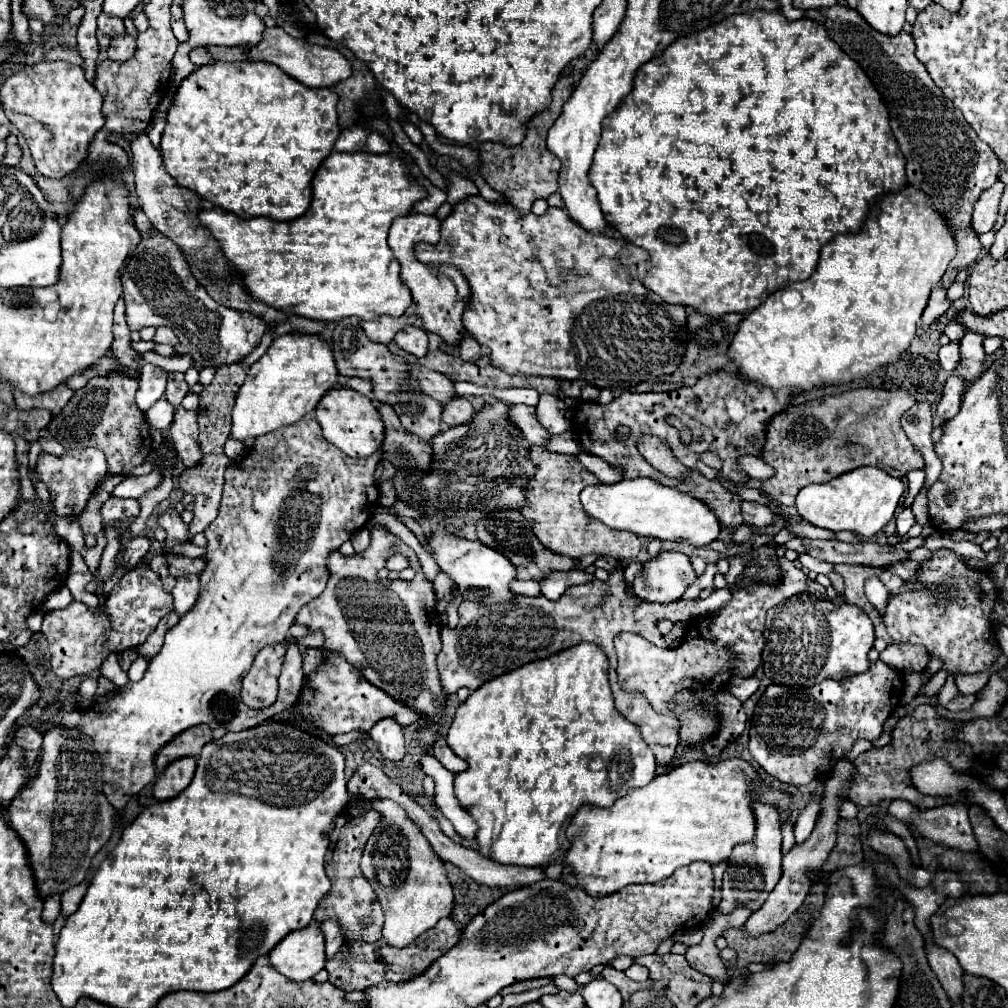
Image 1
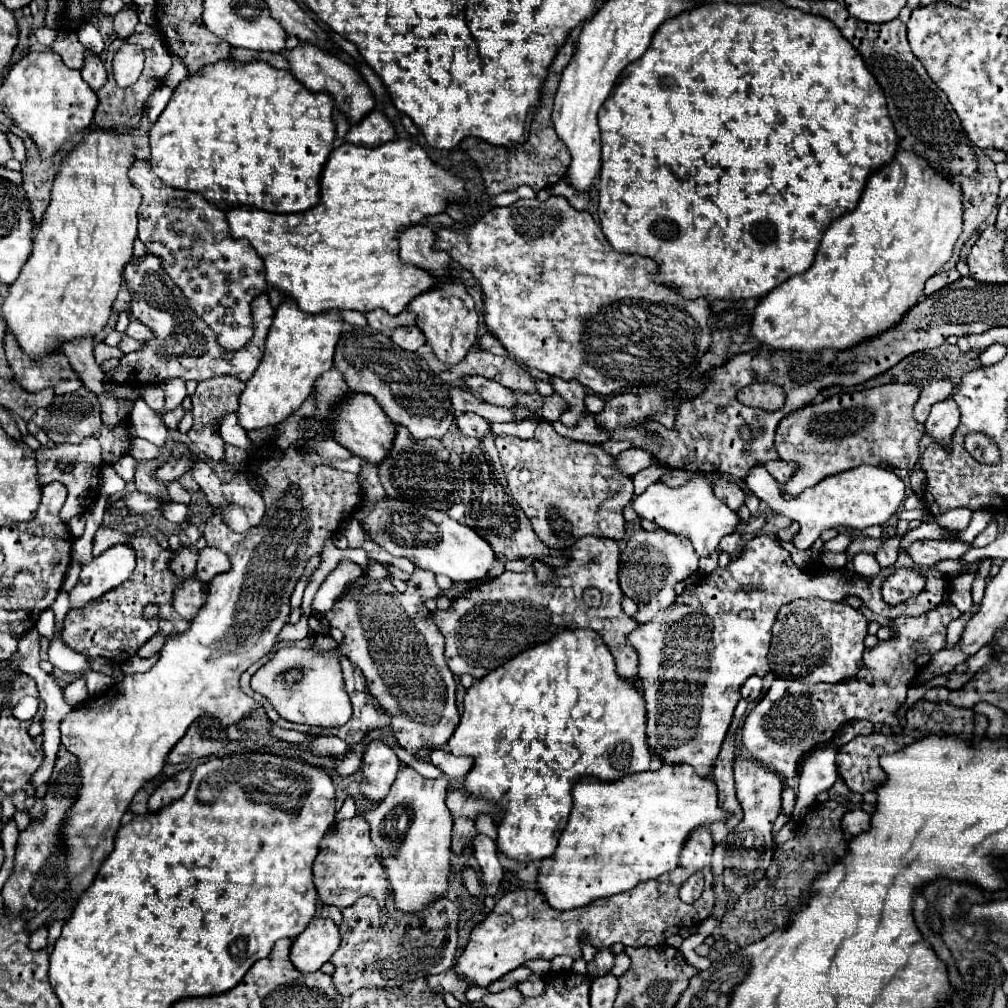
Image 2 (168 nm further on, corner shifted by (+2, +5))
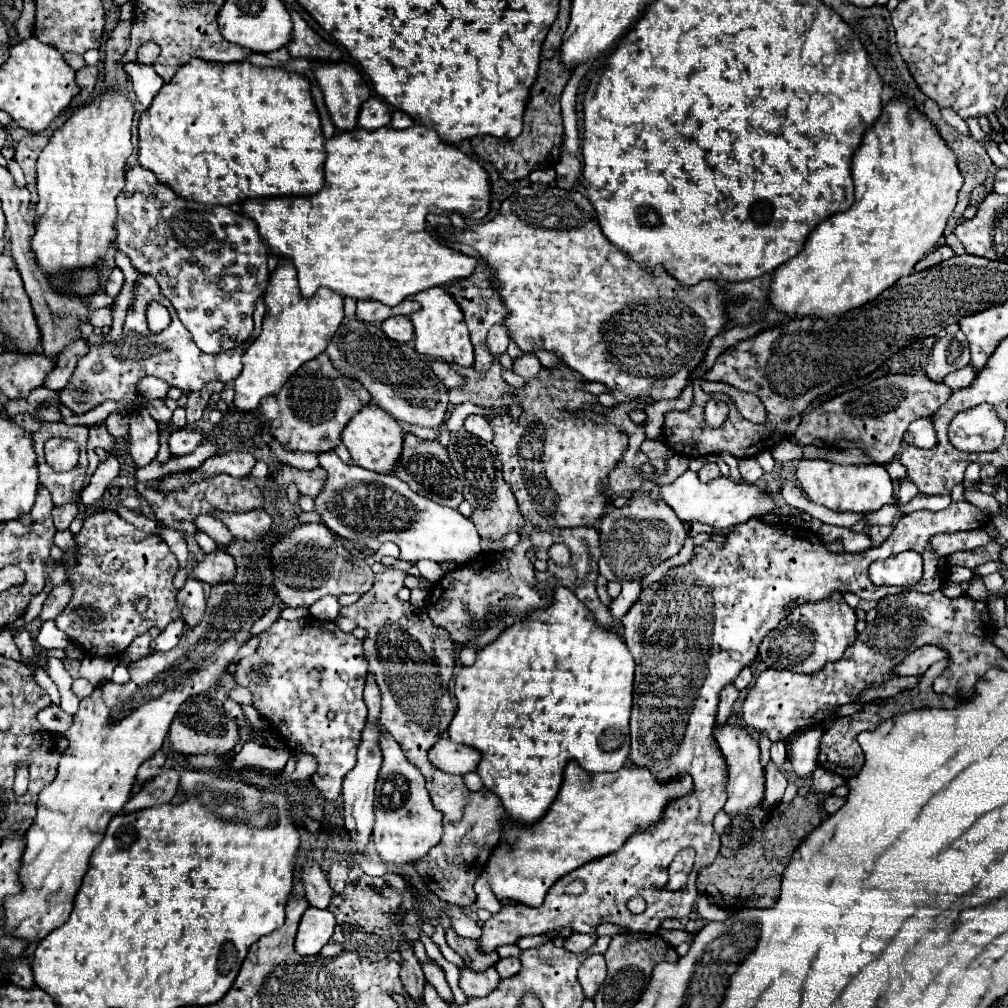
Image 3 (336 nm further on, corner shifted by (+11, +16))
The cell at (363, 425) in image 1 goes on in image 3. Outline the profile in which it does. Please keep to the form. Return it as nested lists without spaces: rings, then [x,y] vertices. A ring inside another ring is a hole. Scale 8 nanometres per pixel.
[[[368,404],[360,408],[358,416],[354,416],[348,426],[342,432],[342,444],[350,450],[352,460],[356,466],[362,466],[372,472],[390,472],[390,468],[396,464],[400,452],[402,452],[402,428],[400,424],[388,416],[380,406]]]

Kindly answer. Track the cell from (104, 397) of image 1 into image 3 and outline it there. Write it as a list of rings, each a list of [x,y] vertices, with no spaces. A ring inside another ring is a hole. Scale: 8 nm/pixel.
[[[40,386],[30,392],[28,398],[22,400],[10,400],[4,408],[10,418],[16,414],[30,414],[36,416],[40,422],[62,422],[62,412],[60,412],[60,392],[50,390],[46,386]],[[56,398],[58,398],[58,408],[56,408]]]

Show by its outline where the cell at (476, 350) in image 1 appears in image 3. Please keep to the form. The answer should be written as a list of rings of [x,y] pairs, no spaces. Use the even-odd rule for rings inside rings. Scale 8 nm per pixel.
[[[494,324],[494,326],[490,328],[490,332],[488,332],[488,350],[490,350],[494,356],[500,356],[500,354],[506,352],[508,342],[510,342],[510,338],[508,338],[506,328],[504,328],[502,324]]]

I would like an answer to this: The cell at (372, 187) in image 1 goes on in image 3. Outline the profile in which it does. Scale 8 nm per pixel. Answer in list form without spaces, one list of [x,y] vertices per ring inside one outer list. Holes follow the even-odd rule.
[[[416,124],[408,130],[386,126],[374,132],[362,128],[336,132],[326,142],[324,176],[324,186],[318,194],[296,198],[250,198],[242,204],[242,214],[256,222],[262,242],[266,242],[274,254],[296,266],[300,294],[304,298],[312,298],[316,290],[324,286],[340,296],[378,300],[386,306],[396,306],[416,292],[468,278],[474,272],[478,260],[436,244],[426,232],[424,222],[428,214],[450,212],[476,216],[478,220],[484,218],[490,202],[488,174],[476,160],[444,144],[434,130]]]

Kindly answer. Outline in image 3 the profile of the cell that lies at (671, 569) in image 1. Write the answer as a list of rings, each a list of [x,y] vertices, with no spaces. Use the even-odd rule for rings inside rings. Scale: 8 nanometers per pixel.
[[[672,456],[668,460],[668,472],[666,472],[666,476],[662,476],[662,480],[644,482],[642,488],[630,498],[630,502],[622,510],[612,508],[602,518],[602,524],[600,524],[602,556],[600,556],[600,562],[598,562],[600,574],[608,582],[620,582],[622,584],[620,596],[610,604],[614,618],[622,618],[632,608],[634,600],[638,600],[640,590],[642,590],[642,578],[648,572],[652,572],[658,562],[676,556],[682,550],[684,540],[688,538],[688,534],[686,534],[682,522],[678,520],[678,516],[674,514],[674,510],[664,502],[656,504],[648,498],[648,492],[654,484],[668,484],[668,482],[676,480],[680,474],[684,474],[686,470],[688,470],[688,460],[682,458],[682,456]]]

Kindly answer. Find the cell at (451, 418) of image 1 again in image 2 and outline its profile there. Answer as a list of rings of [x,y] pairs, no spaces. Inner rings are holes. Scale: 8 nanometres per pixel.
[[[463,413],[463,415],[455,417],[455,419],[457,419],[457,425],[459,425],[459,429],[461,429],[461,433],[463,433],[463,435],[483,439],[485,435],[489,435],[489,433],[491,433],[489,423],[487,423],[483,417],[475,415],[475,413]]]

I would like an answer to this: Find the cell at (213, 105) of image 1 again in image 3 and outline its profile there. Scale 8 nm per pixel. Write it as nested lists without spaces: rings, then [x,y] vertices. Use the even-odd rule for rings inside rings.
[[[190,60],[184,64],[176,76],[160,88],[156,98],[152,100],[152,106],[140,114],[140,124],[138,124],[138,162],[152,170],[156,178],[174,192],[186,200],[196,200],[200,204],[236,204],[244,202],[248,198],[276,198],[276,196],[308,196],[316,194],[322,184],[324,184],[324,160],[326,160],[326,150],[324,150],[324,134],[320,128],[320,116],[316,112],[312,94],[310,94],[310,80],[302,74],[296,72],[286,72],[282,68],[256,68],[250,62],[240,62],[240,64],[212,64],[206,60]]]

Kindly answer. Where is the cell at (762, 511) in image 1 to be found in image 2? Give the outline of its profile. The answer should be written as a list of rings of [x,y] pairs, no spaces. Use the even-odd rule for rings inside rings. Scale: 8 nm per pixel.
[[[719,479],[713,483],[713,487],[715,487],[715,495],[721,497],[721,501],[727,503],[733,511],[737,511],[745,503],[745,491],[739,485]]]

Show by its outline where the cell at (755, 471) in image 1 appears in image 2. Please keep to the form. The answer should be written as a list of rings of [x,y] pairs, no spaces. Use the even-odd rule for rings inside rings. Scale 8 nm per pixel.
[[[781,459],[769,461],[769,463],[765,463],[765,467],[779,483],[787,483],[787,479],[793,477],[793,473],[797,471],[797,463],[787,463],[787,461],[781,461]]]

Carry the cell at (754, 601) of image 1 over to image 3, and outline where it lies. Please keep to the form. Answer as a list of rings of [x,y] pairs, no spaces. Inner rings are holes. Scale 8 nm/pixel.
[[[952,502],[948,508],[930,512],[918,510],[906,514],[894,528],[894,532],[876,548],[870,548],[860,554],[848,552],[828,552],[818,534],[808,528],[794,528],[786,524],[768,526],[760,520],[748,520],[730,528],[726,532],[726,540],[722,544],[704,542],[694,548],[692,560],[676,570],[670,570],[660,582],[650,584],[642,590],[636,604],[622,618],[624,624],[624,642],[636,660],[636,680],[634,680],[634,706],[630,718],[630,734],[632,734],[632,754],[630,760],[638,766],[648,766],[660,780],[670,780],[678,774],[690,774],[694,778],[694,792],[684,796],[682,800],[674,800],[666,810],[658,824],[650,826],[644,832],[636,832],[624,848],[602,856],[600,860],[592,860],[592,864],[584,864],[570,876],[564,876],[554,884],[542,906],[526,906],[526,904],[504,904],[500,912],[492,914],[484,926],[482,936],[478,938],[480,952],[494,952],[498,946],[516,944],[516,940],[534,934],[548,934],[558,928],[572,928],[574,932],[596,932],[596,928],[604,922],[612,922],[622,926],[626,932],[642,932],[654,934],[662,920],[666,918],[682,918],[694,910],[698,900],[696,876],[698,868],[712,864],[720,850],[720,836],[712,828],[712,820],[716,812],[720,812],[726,804],[726,762],[722,752],[714,740],[714,724],[716,724],[716,708],[720,700],[720,692],[724,686],[732,684],[742,668],[752,666],[758,658],[758,646],[762,638],[778,626],[778,622],[786,616],[786,612],[802,602],[818,602],[828,598],[832,592],[854,592],[862,600],[880,600],[888,594],[896,594],[898,588],[874,586],[868,578],[868,564],[876,560],[884,560],[892,554],[904,550],[916,550],[924,558],[924,576],[916,584],[916,592],[936,592],[946,582],[946,560],[936,556],[930,548],[930,538],[940,532],[956,532],[956,530],[974,530],[986,526],[986,516],[968,502]],[[684,850],[696,850],[696,862],[690,874],[690,882],[680,892],[668,892],[668,864],[674,856]],[[632,896],[642,896],[646,900],[646,910],[642,914],[632,914],[628,910],[628,900]]]

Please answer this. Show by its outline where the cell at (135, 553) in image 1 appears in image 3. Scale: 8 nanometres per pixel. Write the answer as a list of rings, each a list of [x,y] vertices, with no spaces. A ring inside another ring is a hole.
[[[64,582],[60,586],[54,586],[54,590],[48,594],[48,598],[44,602],[44,608],[40,612],[40,618],[42,620],[56,618],[68,606],[68,600],[70,598],[72,598],[72,584],[70,582]]]

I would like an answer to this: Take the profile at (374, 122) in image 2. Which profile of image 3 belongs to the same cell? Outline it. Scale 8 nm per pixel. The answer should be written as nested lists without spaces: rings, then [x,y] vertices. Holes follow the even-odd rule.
[[[368,98],[362,108],[360,108],[360,116],[358,116],[358,126],[364,130],[374,130],[374,128],[382,128],[390,124],[390,112],[388,106],[382,100],[376,98]]]

